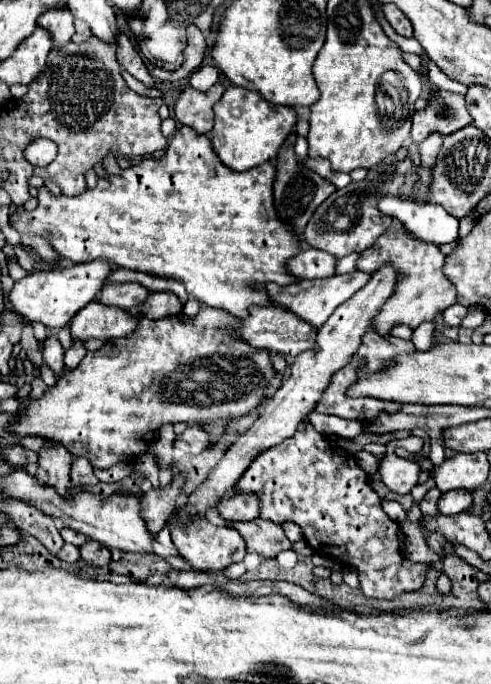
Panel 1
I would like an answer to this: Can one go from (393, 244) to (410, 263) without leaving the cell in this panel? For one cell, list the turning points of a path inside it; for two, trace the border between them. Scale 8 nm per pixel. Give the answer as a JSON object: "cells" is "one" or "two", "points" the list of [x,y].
{"cells":"one","points":[[403,260]]}

